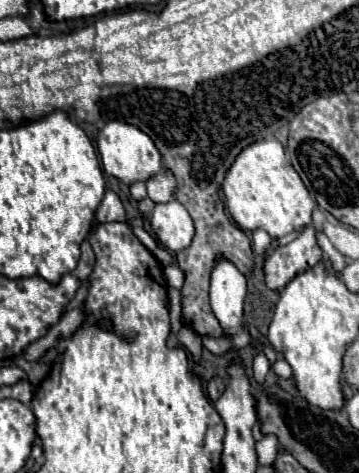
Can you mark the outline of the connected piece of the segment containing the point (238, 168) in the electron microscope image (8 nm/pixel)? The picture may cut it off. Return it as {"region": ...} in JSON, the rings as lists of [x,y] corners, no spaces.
{"region":[[[267,138],[247,146],[229,168],[222,191],[229,214],[243,232],[263,228],[271,238],[277,240],[285,234],[301,232],[311,222],[315,202],[295,168],[289,164],[277,138]]]}

